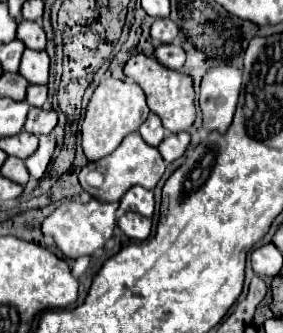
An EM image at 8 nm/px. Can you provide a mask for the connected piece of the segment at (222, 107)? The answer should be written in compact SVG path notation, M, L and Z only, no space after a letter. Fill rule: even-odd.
M232 65L210 67L200 81L200 111L206 129L226 133L240 95L242 73Z

